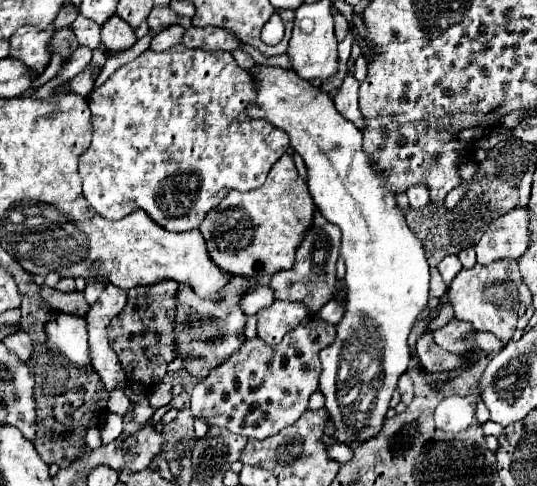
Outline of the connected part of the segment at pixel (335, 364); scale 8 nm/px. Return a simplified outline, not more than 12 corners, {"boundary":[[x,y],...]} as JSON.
{"boundary":[[294,71],[248,107],[290,135],[342,231],[320,351],[336,443],[374,439],[408,369],[428,261],[362,131]]}

